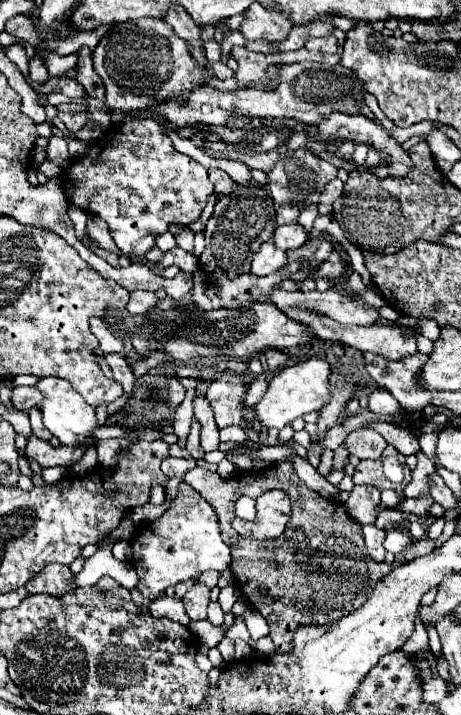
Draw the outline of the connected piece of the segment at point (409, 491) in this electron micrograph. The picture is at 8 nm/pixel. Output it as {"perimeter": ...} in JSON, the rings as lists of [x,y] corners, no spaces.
{"perimeter":[[[417,452],[417,466],[413,470],[413,480],[405,486],[407,498],[419,498],[431,494],[431,474],[435,472],[433,462],[423,454]]]}

